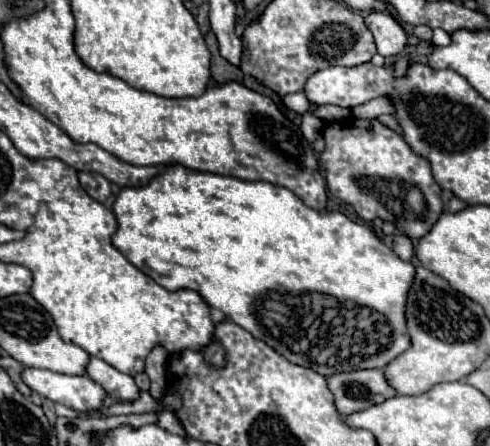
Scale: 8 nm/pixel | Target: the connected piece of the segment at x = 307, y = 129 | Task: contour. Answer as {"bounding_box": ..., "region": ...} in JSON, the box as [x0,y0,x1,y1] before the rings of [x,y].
{"bounding_box":[300,113,324,143],"region":[[[312,113],[302,115],[300,130],[303,133],[303,137],[305,137],[309,143],[313,143],[320,137],[321,133],[323,133],[324,127],[324,121]]]}

